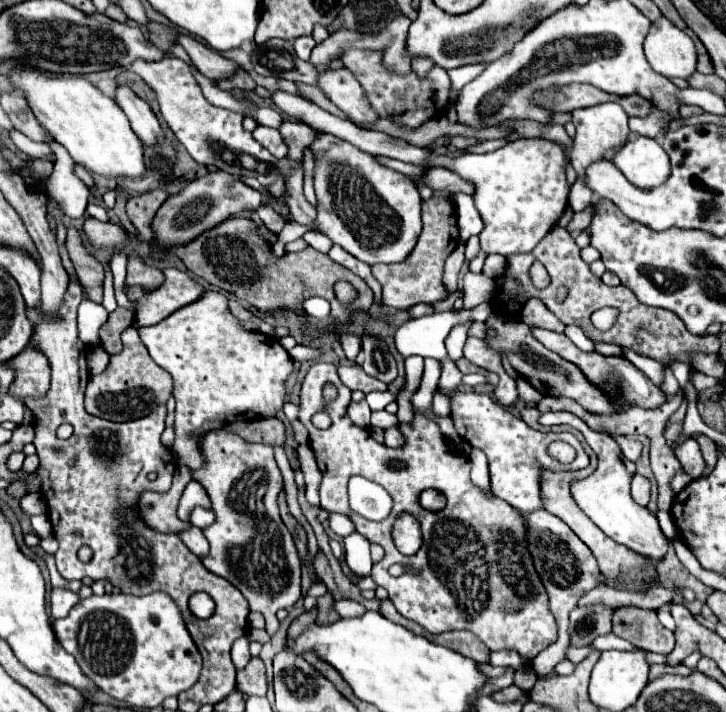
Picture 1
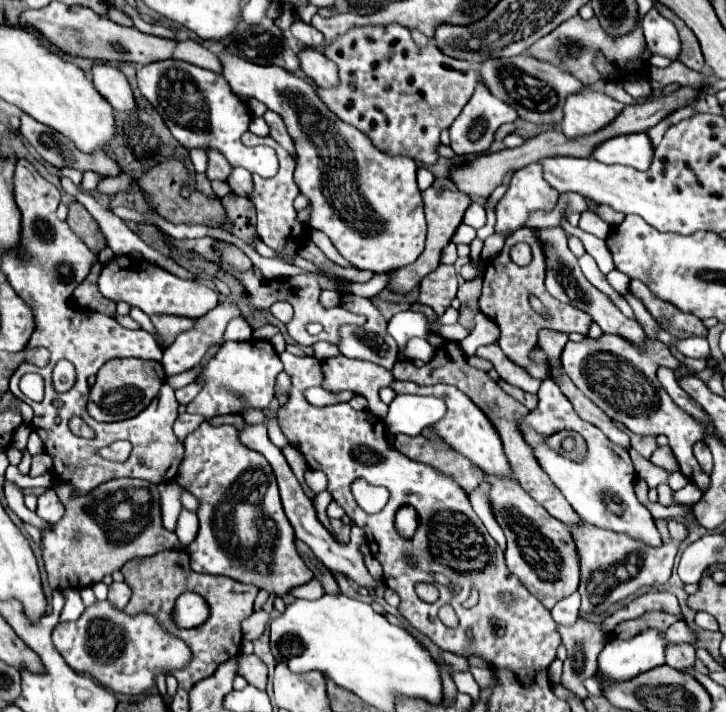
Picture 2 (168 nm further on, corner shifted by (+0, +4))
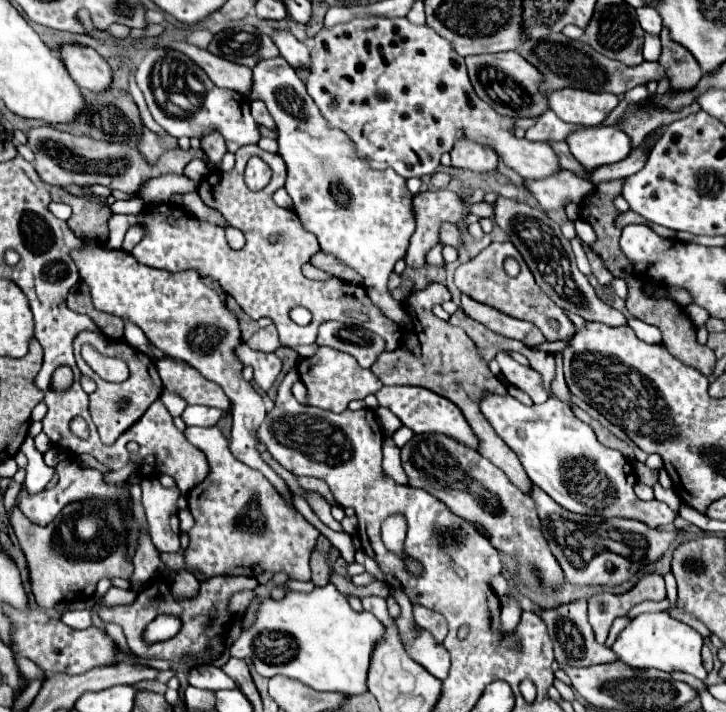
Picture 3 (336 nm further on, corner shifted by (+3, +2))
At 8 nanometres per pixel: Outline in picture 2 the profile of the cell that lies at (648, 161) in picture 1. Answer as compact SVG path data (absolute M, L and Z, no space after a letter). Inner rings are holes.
M645 132L627 134L605 140L601 146L597 146L597 150L593 150L593 158L603 164L623 164L637 170L647 170L653 160L653 148Z

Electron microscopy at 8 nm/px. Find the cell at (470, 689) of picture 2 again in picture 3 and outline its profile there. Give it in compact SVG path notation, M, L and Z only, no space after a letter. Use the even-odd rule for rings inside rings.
M404 596L404 602L400 604L400 616L394 618L394 626L398 628L400 640L412 660L422 664L432 676L444 680L448 677L450 656L444 646L434 642L434 636L430 632L416 628L414 616L412 616L412 602Z

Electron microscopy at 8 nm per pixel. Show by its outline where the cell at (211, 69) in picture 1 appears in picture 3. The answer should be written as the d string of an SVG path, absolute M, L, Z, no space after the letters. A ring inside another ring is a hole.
M280 56L276 60L260 60L254 66L248 98L262 100L278 126L278 154L288 166L284 188L294 200L294 212L302 220L302 226L318 238L322 252L336 256L366 280L368 298L388 320L412 330L410 316L406 316L402 304L386 288L388 276L394 264L406 256L416 228L406 178L398 176L392 168L376 170L374 174L370 160L356 154L356 146L348 134L326 124L326 118L308 96L306 84Z

